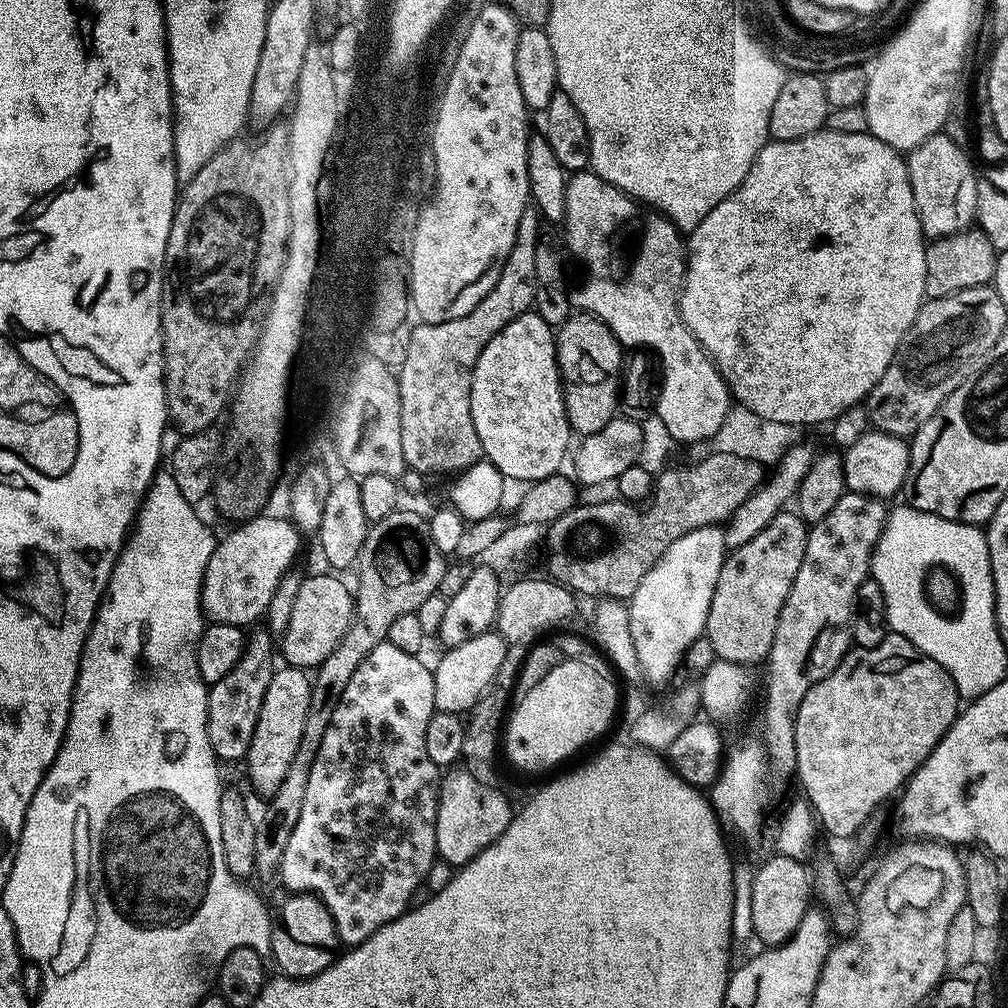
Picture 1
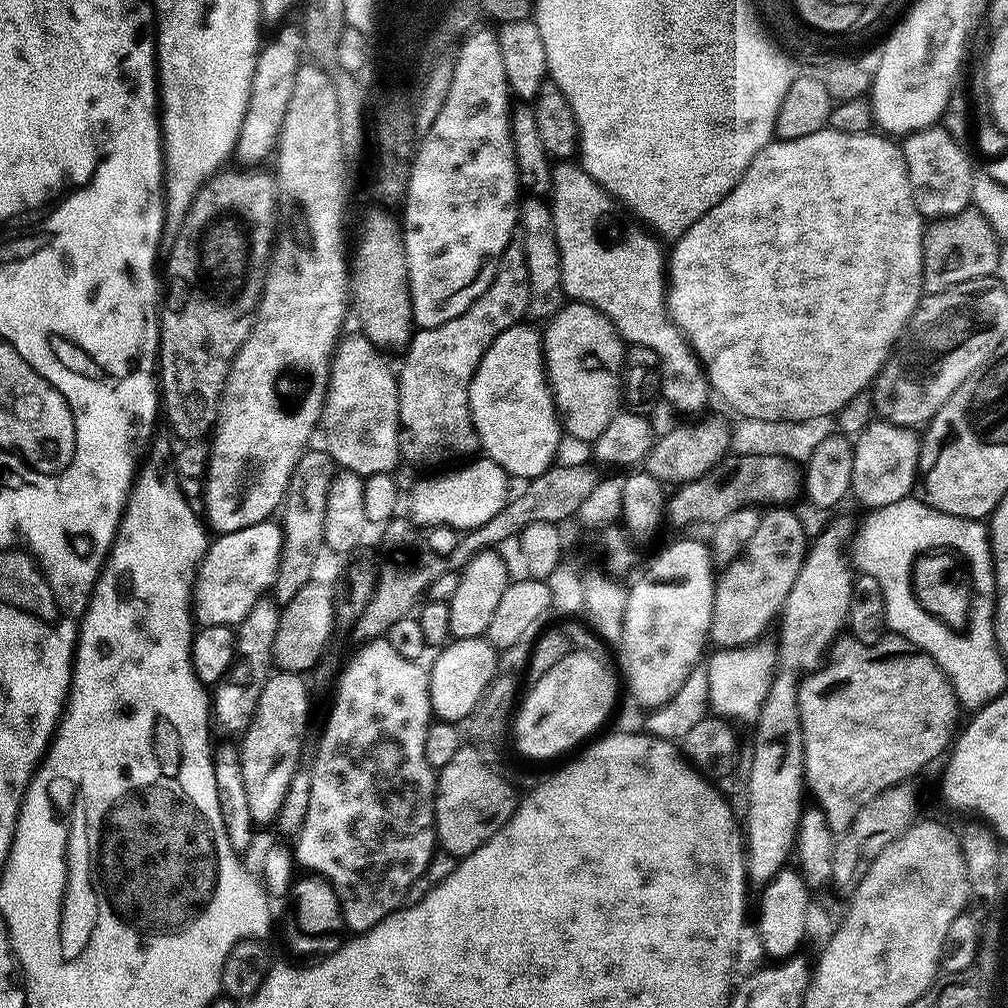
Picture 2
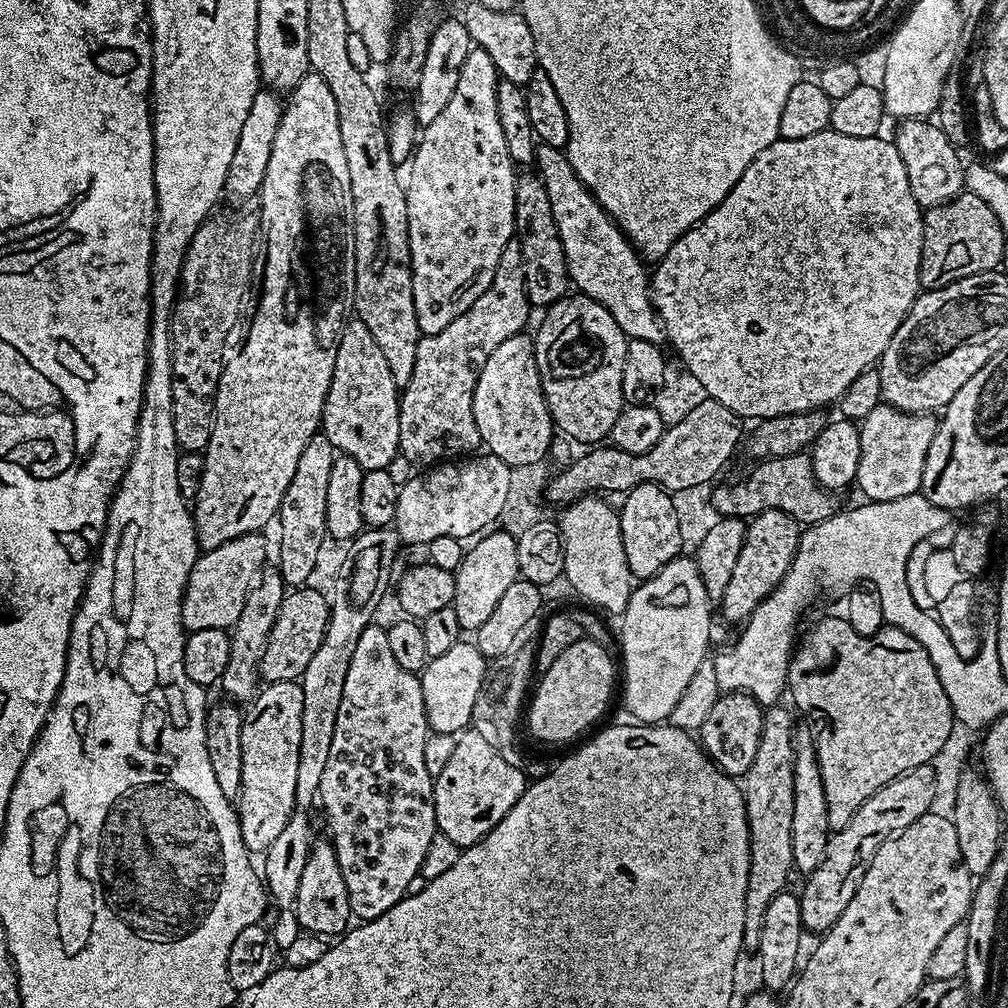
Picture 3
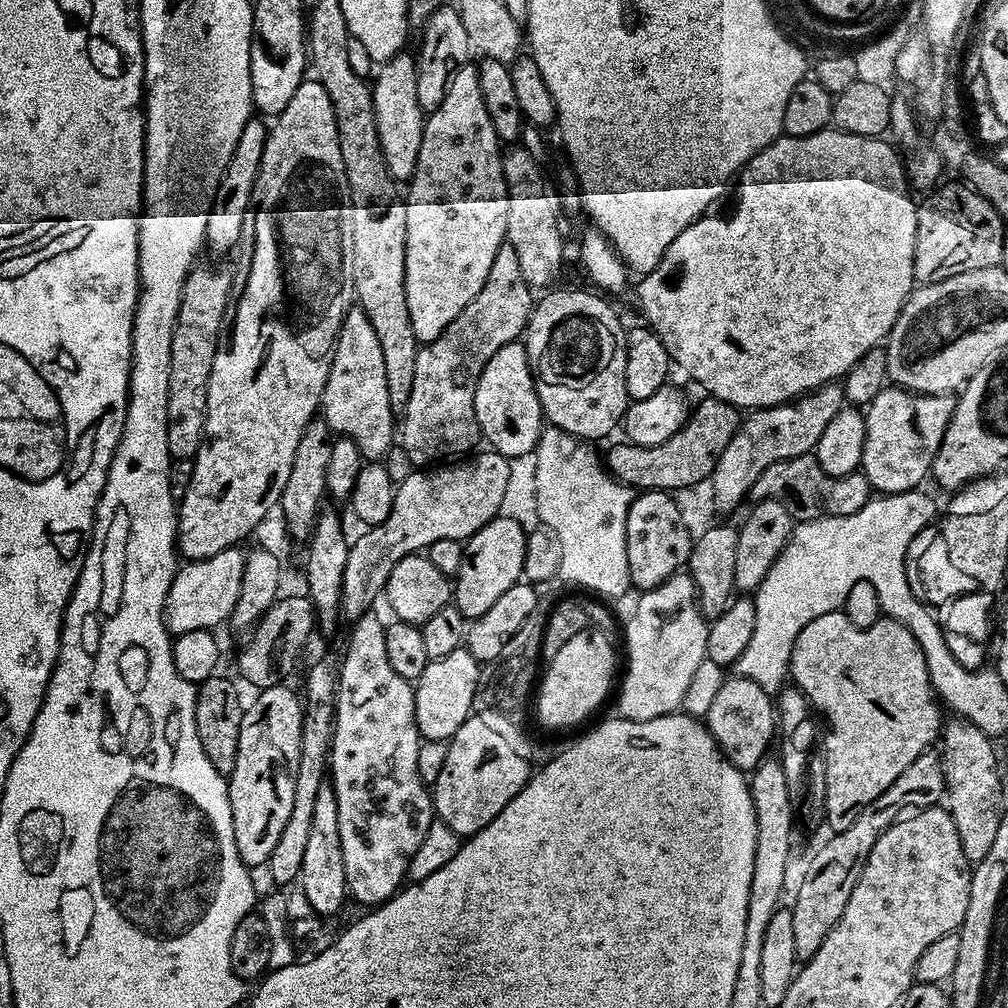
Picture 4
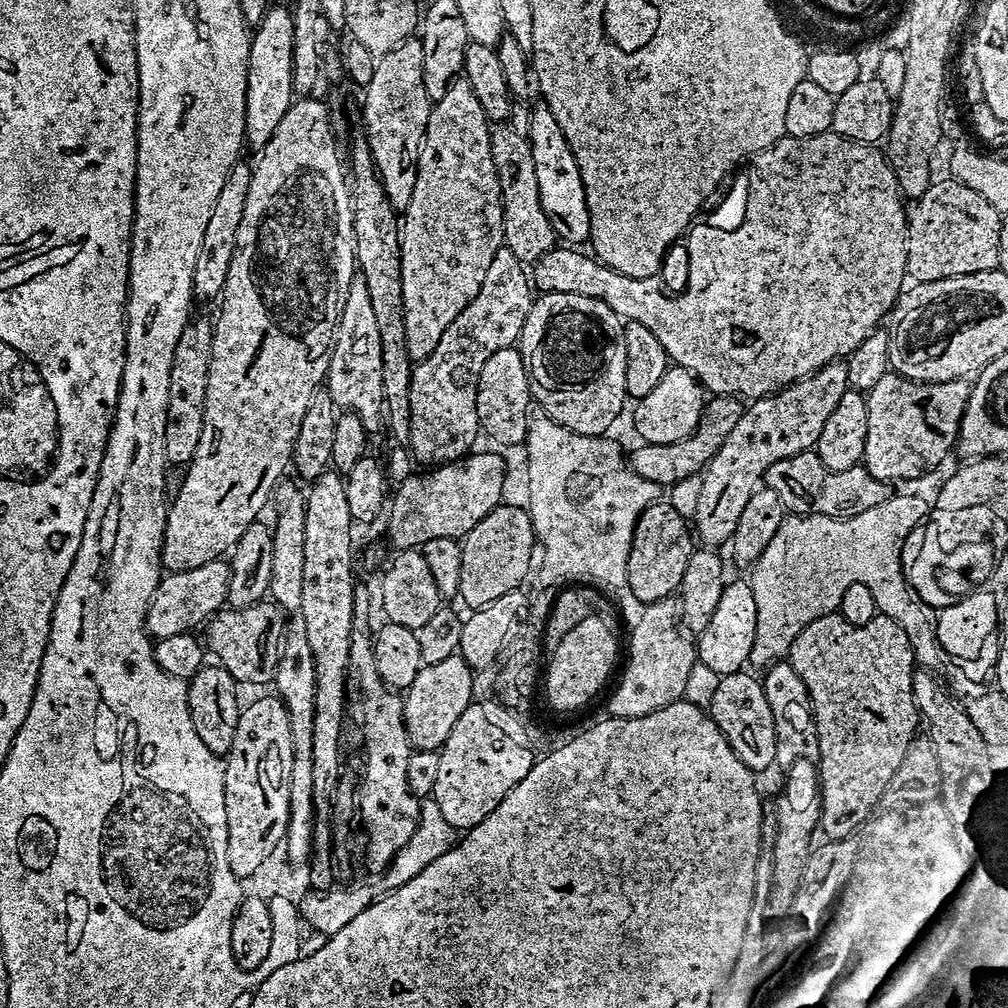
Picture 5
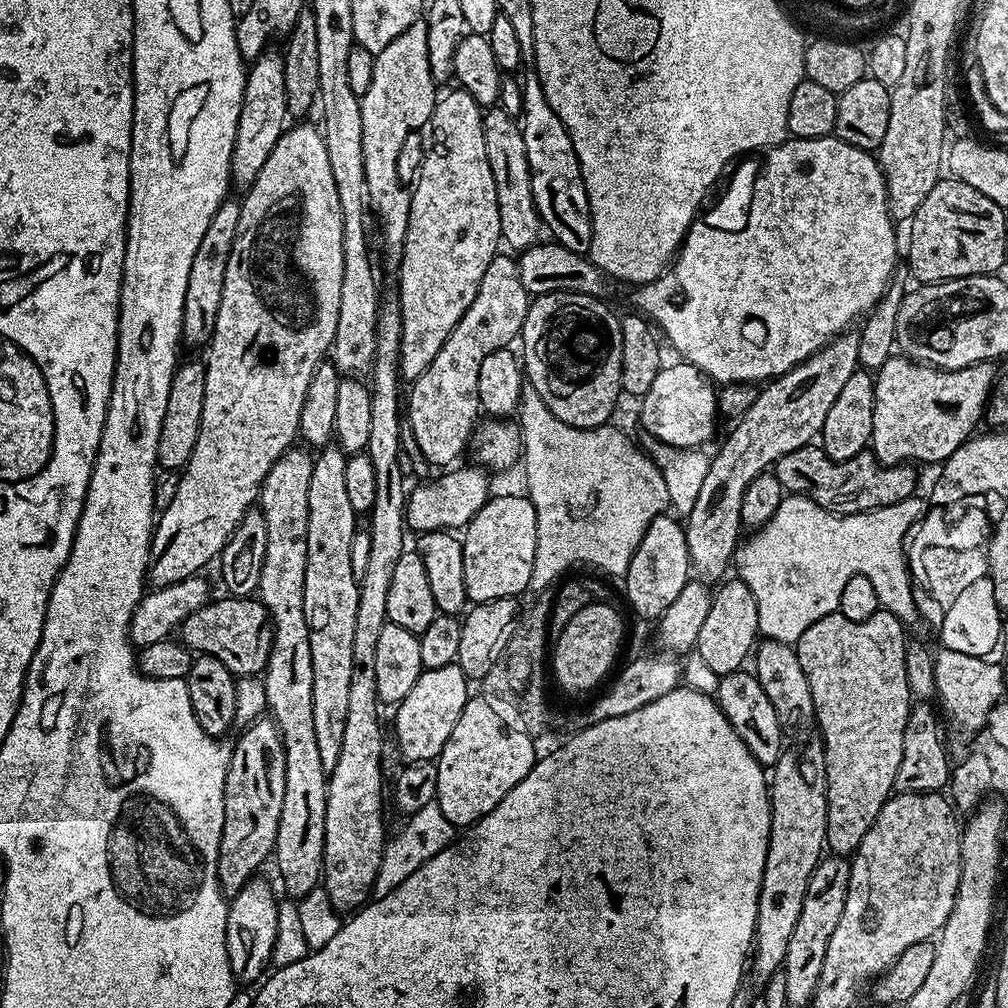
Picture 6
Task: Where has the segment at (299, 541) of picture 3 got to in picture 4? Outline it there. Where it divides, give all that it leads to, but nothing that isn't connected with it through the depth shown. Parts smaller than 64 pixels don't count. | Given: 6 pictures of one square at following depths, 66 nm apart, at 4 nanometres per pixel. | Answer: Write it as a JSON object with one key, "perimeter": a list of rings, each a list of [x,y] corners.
{"perimeter":[[[314,418],[302,430],[302,438],[298,438],[298,450],[294,450],[294,466],[290,466],[290,478],[286,478],[286,486],[280,495],[278,512],[284,515],[284,524],[294,539],[300,542],[307,541],[312,534],[312,527],[316,525],[316,518],[321,511],[320,499],[325,499],[328,487],[326,486],[326,465],[330,462],[330,450],[334,433],[323,420]]]}

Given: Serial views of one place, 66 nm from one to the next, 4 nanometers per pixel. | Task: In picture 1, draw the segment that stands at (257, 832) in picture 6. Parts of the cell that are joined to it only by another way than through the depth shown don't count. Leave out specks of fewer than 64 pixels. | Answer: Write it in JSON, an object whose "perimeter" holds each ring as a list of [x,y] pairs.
{"perimeter":[[[280,666],[273,671],[270,690],[266,690],[266,698],[262,698],[258,726],[254,726],[246,757],[248,776],[253,786],[266,798],[279,791],[290,762],[294,762],[294,754],[298,754],[298,742],[302,742],[302,726],[306,726],[311,693],[312,680],[305,669]]]}

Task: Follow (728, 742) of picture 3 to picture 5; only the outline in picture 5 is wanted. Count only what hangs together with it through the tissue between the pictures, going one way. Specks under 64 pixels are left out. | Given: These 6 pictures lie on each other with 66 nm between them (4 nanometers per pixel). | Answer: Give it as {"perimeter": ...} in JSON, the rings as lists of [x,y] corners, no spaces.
{"perimeter":[[[741,670],[720,677],[714,698],[710,700],[706,711],[720,733],[730,742],[734,754],[738,754],[738,758],[753,774],[761,774],[771,764],[777,763],[778,742],[774,734],[774,714],[770,710],[770,702],[766,702],[766,690],[761,677],[751,674],[756,675]]]}

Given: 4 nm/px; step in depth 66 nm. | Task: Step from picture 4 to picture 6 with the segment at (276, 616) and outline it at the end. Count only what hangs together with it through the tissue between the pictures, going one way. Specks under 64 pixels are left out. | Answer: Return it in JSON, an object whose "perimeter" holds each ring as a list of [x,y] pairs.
{"perimeter":[[[225,595],[223,599],[209,599],[207,604],[190,614],[190,618],[182,621],[178,639],[193,653],[218,658],[236,678],[259,677],[268,664],[272,649],[272,622],[266,606],[259,598]]]}

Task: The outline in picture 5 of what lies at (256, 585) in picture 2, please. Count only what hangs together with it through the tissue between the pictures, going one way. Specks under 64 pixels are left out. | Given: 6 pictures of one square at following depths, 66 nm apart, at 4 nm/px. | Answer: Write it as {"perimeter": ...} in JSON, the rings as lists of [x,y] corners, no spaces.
{"perimeter":[[[219,559],[214,562],[206,562],[206,566],[194,566],[194,570],[168,572],[167,574],[161,575],[160,585],[150,602],[150,610],[144,623],[144,627],[148,629],[149,636],[156,640],[161,640],[162,638],[170,638],[174,634],[192,632],[196,630],[196,627],[199,629],[205,621],[215,616],[217,612],[225,607],[228,599],[228,585],[226,581],[229,571],[229,565],[223,559]]]}

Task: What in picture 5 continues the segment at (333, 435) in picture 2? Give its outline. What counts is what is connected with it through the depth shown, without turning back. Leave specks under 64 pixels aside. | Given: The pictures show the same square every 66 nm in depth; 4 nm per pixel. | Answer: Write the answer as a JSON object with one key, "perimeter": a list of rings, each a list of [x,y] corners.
{"perimeter":[[[358,274],[353,276],[350,290],[346,290],[346,302],[342,306],[342,314],[336,327],[336,340],[332,344],[332,357],[328,363],[326,391],[337,409],[353,412],[369,434],[376,434],[379,428],[381,431],[385,423],[382,398],[382,337],[378,335],[378,322],[374,318],[374,306],[370,306],[370,294],[366,294],[366,282]]]}

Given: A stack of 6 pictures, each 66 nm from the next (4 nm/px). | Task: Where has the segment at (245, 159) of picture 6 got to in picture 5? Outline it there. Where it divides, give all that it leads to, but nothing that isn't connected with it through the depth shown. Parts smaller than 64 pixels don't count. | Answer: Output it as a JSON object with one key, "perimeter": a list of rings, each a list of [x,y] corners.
{"perimeter":[[[273,6],[254,25],[248,41],[248,65],[246,66],[246,110],[244,111],[244,139],[247,147],[259,150],[270,142],[278,122],[286,118],[294,102],[292,92],[294,22],[292,9]]]}

